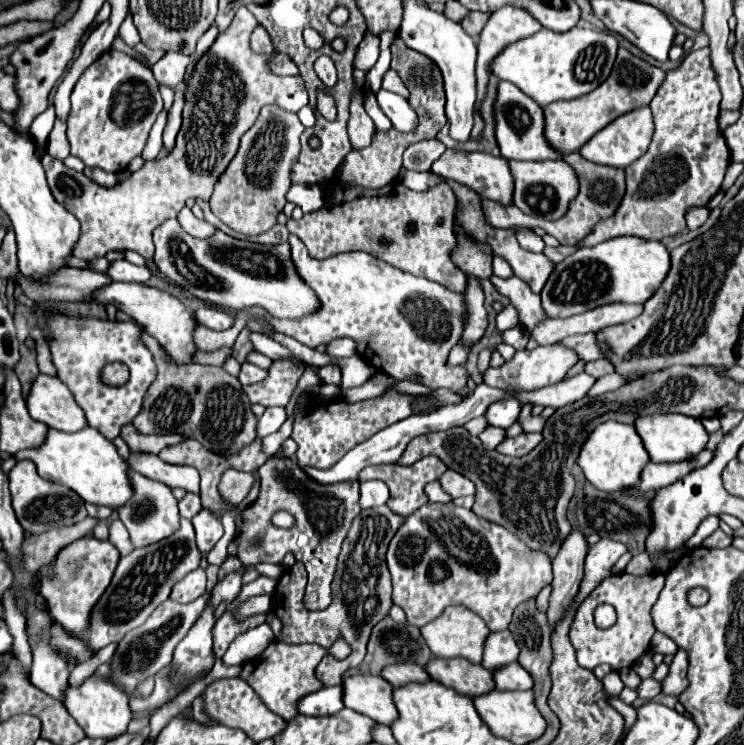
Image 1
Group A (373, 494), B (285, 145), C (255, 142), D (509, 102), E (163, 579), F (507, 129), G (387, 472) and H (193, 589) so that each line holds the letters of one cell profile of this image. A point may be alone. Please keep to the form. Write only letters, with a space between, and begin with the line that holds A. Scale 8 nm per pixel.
A
B C
D F
E
G
H

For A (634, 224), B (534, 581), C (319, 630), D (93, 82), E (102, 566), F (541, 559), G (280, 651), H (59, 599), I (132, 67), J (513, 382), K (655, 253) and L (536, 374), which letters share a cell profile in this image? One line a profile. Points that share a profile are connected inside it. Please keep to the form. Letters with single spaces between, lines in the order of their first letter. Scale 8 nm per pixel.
A
B F
C
D I
E H
G
J L
K

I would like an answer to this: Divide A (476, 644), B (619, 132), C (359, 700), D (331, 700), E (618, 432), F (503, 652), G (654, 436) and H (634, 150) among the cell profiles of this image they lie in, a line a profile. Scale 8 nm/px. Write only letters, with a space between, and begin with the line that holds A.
A
B H
C
D
E
F
G

